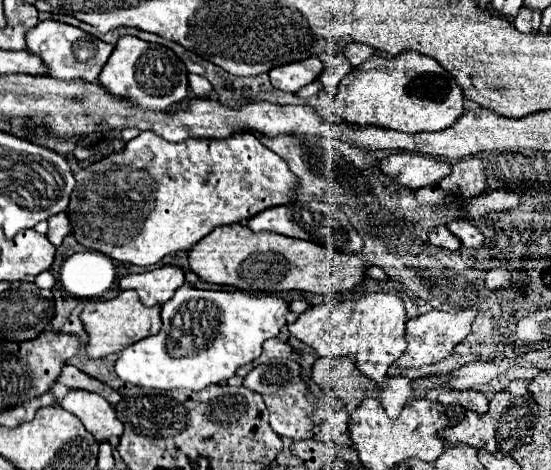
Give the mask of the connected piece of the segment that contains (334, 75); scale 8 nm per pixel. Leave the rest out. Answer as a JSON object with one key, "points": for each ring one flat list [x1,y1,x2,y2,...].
{"points":[[339,62,339,64,327,64,321,72,321,86,325,92,335,94,339,88,339,82,351,72,351,64,349,62]]}

